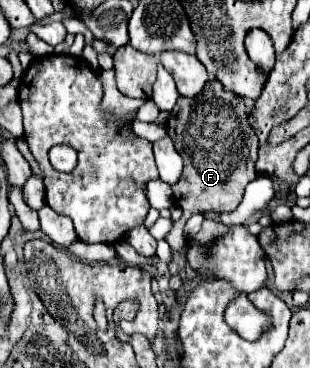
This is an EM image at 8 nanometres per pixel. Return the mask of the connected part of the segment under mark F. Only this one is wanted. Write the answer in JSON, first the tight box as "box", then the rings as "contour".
{"box":[165,78,259,252],"contour":[[[217,78],[209,80],[199,96],[181,96],[177,100],[167,120],[167,132],[173,138],[185,166],[181,178],[171,186],[175,204],[183,210],[183,216],[173,222],[173,228],[165,240],[173,252],[185,252],[187,238],[183,230],[193,214],[203,214],[209,210],[231,212],[241,204],[245,186],[257,178],[255,162],[259,140],[249,124],[245,100],[231,90],[225,90]]]}

